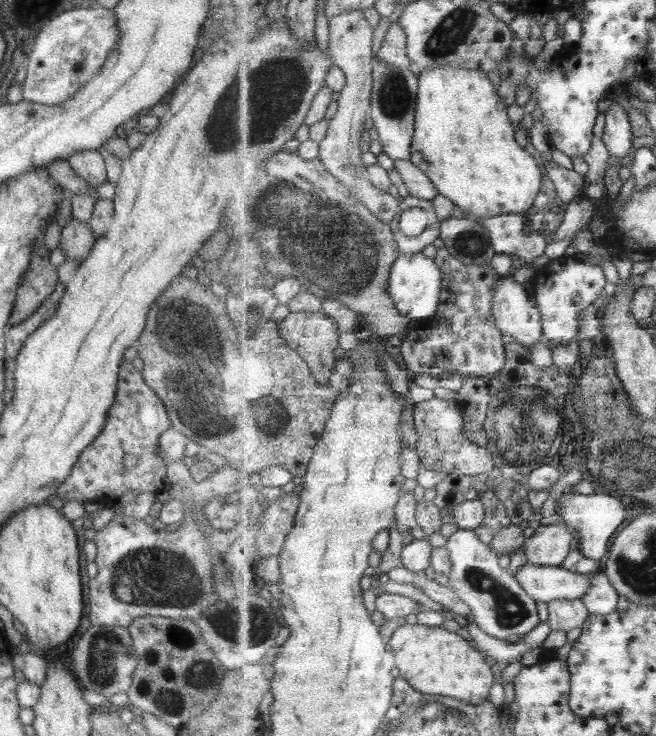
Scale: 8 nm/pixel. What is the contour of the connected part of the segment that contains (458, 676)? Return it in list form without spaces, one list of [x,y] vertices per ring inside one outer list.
[[[398,622],[388,633],[388,641],[397,658],[397,667],[415,690],[457,698],[479,706],[489,698],[489,690],[497,680],[485,655],[471,640],[450,632],[442,626],[430,627],[423,624]]]

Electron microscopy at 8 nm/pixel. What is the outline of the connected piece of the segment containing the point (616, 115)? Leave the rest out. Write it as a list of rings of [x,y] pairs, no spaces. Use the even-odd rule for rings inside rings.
[[[612,102],[605,112],[605,128],[602,135],[610,154],[623,163],[629,163],[634,152],[631,148],[633,132],[631,132],[631,122],[627,113],[628,111],[623,106]]]

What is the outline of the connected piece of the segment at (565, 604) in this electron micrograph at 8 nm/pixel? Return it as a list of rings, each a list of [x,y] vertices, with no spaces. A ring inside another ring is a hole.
[[[582,598],[575,600],[559,599],[548,603],[549,619],[547,622],[552,630],[569,632],[587,622],[590,612]]]

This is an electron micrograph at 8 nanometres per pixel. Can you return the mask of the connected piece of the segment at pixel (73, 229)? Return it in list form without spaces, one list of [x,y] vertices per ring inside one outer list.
[[[71,216],[65,226],[61,227],[58,247],[63,250],[67,261],[73,261],[79,266],[89,256],[95,239],[86,223]]]

